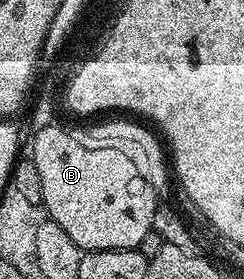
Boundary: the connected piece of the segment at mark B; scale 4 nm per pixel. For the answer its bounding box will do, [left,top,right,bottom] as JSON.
[31,124,159,252]

